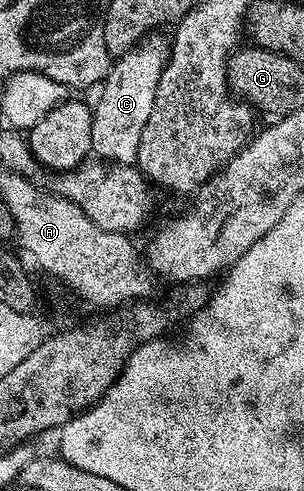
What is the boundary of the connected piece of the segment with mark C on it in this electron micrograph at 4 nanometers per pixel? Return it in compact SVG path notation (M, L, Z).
M150 34L129 52L112 61L109 73L100 85L101 97L92 105L91 142L93 152L105 162L133 162L137 159L143 126L151 118L155 90L169 60L171 40L165 34Z

